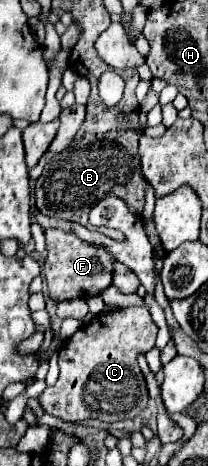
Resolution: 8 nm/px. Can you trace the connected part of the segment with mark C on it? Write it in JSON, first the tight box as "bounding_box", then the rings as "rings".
{"bounding_box":[38,307,158,423],"rings":[[[124,307],[114,313],[100,313],[90,323],[80,327],[60,349],[58,365],[60,377],[54,387],[46,387],[46,391],[38,397],[42,407],[62,417],[64,421],[84,421],[84,419],[100,419],[104,423],[116,423],[124,419],[136,419],[148,407],[148,387],[144,375],[136,363],[140,353],[146,353],[154,347],[158,327],[152,321],[152,315],[146,307]]]}

